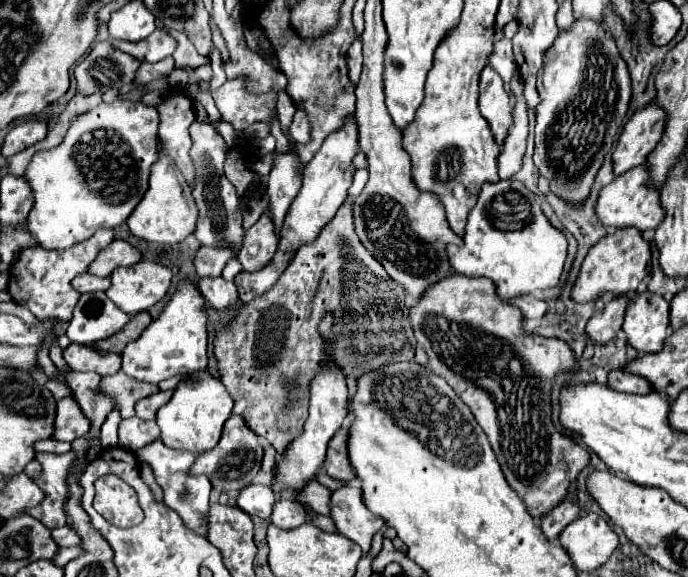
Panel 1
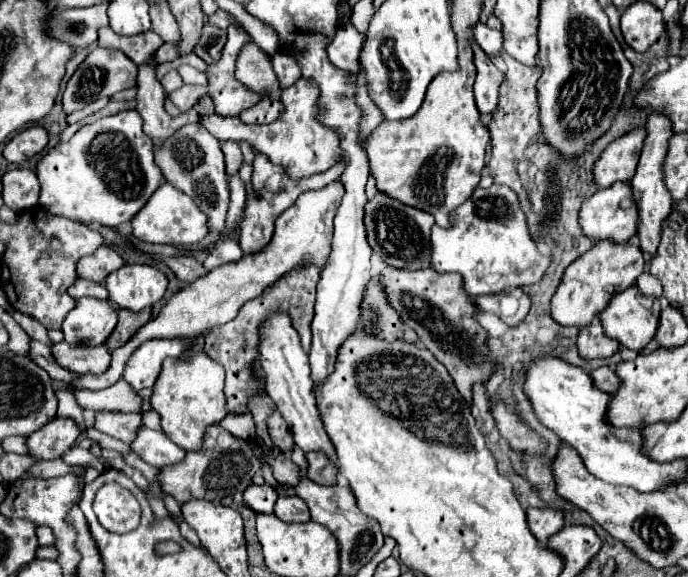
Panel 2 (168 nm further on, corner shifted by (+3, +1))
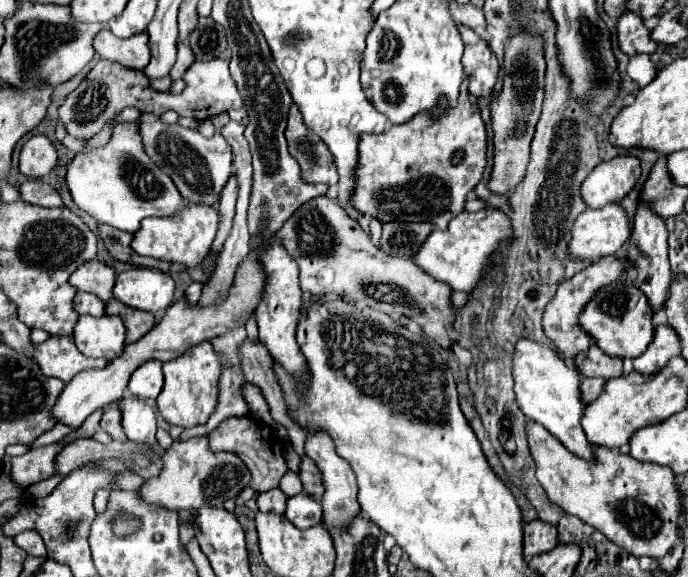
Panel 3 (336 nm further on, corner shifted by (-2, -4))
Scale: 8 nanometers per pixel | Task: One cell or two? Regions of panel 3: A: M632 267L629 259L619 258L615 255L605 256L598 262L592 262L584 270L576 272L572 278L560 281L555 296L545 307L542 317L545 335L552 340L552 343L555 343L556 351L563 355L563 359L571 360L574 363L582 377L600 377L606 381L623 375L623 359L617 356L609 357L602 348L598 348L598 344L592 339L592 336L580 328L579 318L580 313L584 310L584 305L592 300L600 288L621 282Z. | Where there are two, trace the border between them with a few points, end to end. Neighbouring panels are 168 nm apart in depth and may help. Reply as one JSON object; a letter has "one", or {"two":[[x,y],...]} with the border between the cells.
{"A":{"two":[[593,340],[585,350],[581,351],[572,360]]}}

